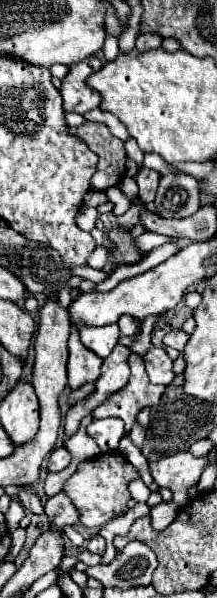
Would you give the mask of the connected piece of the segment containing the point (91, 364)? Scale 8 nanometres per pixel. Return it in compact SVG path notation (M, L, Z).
M71 330L69 338L69 360L67 360L67 374L69 374L69 388L77 390L83 384L93 384L99 378L101 358L97 358L91 350L81 346L79 334Z

